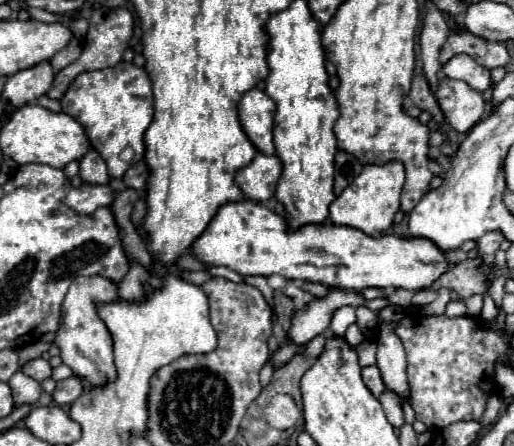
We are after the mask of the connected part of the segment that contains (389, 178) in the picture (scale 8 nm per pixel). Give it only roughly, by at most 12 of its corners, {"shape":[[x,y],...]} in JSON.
{"shape":[[365,165],[331,203],[335,225],[391,227],[405,169]]}

